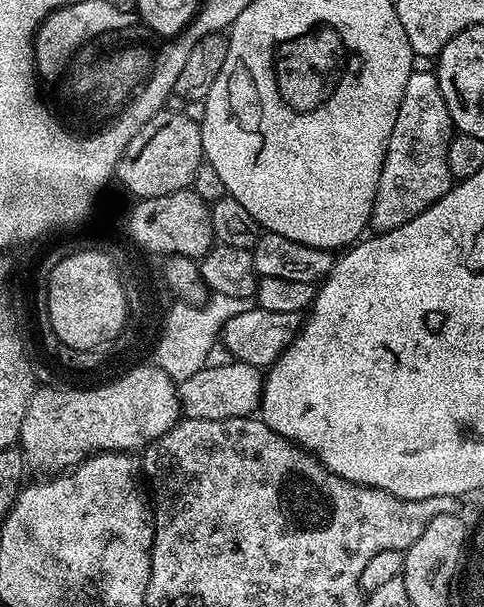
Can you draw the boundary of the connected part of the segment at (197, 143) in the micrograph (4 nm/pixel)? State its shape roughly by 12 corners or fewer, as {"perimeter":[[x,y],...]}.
{"perimeter":[[154,113],[131,137],[115,179],[137,199],[192,188],[201,124]]}

